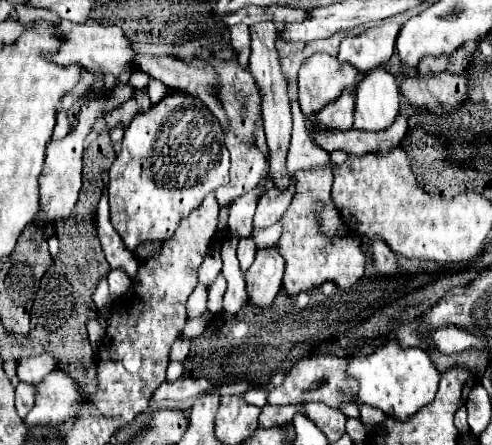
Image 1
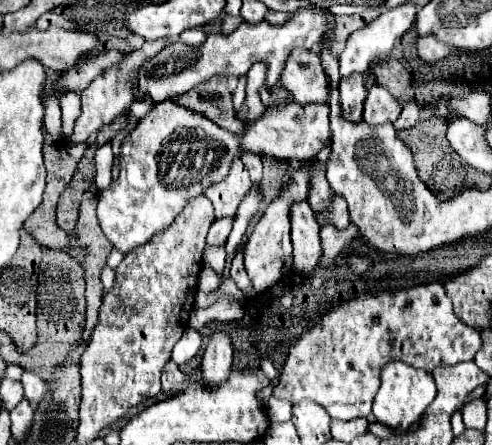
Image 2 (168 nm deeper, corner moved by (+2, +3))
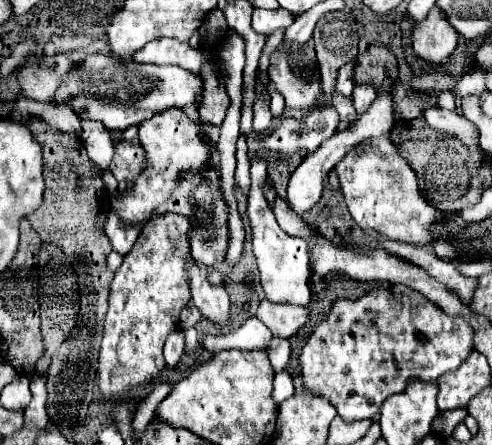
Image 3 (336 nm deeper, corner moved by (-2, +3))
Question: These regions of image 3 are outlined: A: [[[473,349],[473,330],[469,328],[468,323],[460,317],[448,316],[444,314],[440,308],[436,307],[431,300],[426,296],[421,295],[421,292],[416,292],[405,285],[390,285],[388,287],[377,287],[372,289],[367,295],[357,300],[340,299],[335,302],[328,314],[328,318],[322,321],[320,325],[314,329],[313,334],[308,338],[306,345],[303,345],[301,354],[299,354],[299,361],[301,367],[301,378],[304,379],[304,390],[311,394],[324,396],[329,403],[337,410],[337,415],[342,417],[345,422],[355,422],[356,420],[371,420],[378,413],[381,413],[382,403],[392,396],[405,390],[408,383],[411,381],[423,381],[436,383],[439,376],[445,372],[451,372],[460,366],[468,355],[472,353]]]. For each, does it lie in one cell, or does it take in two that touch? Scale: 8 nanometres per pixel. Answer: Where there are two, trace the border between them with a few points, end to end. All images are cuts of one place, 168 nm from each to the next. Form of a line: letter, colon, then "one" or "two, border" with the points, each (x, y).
A: one

